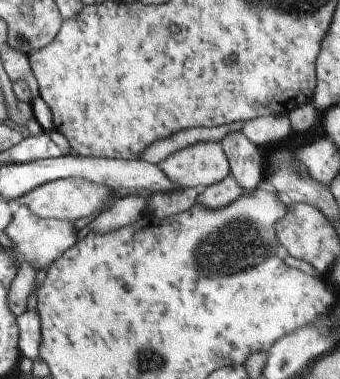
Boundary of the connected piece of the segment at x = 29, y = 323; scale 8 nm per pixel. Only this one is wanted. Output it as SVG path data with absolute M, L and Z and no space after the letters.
M48 268L41 269L37 272L35 279L35 291L29 295L29 303L27 309L21 315L17 316L17 329L19 329L19 344L20 352L23 356L29 357L31 361L35 361L39 357L39 341L41 341L41 324L37 313L37 292L39 287L43 285Z

